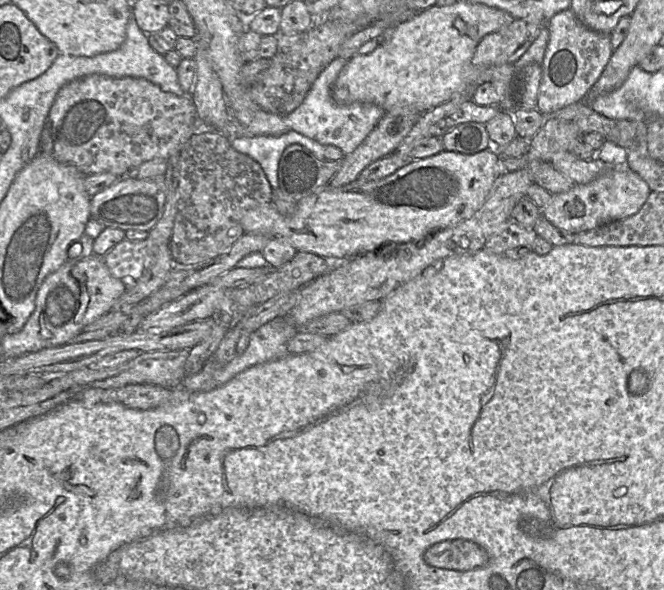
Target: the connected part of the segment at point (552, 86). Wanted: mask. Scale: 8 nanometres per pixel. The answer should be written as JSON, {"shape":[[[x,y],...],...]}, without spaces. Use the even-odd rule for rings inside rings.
{"shape":[[[569,9],[553,16],[548,24],[549,41],[542,62],[542,77],[536,109],[545,116],[585,101],[587,93],[597,82],[612,56],[610,35],[584,26]]]}

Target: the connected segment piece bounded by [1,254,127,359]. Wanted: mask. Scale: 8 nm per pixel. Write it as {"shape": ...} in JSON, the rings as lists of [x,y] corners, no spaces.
{"shape":[[[93,254],[82,259],[67,259],[42,282],[35,309],[23,328],[3,336],[1,344],[5,359],[71,343],[85,326],[111,311],[126,286],[127,283],[111,275],[102,257]]]}

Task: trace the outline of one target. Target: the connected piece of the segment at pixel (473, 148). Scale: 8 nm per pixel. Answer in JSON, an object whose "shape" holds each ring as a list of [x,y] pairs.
{"shape":[[[462,123],[441,137],[447,151],[475,154],[491,147],[491,141],[484,124]]]}

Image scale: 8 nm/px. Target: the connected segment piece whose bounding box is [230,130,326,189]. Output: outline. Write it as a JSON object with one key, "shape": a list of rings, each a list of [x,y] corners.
{"shape":[[[296,131],[273,136],[238,137],[230,139],[232,147],[252,159],[262,168],[272,189],[278,188],[278,167],[284,150],[293,144],[299,144],[320,160],[325,159],[325,146]]]}

